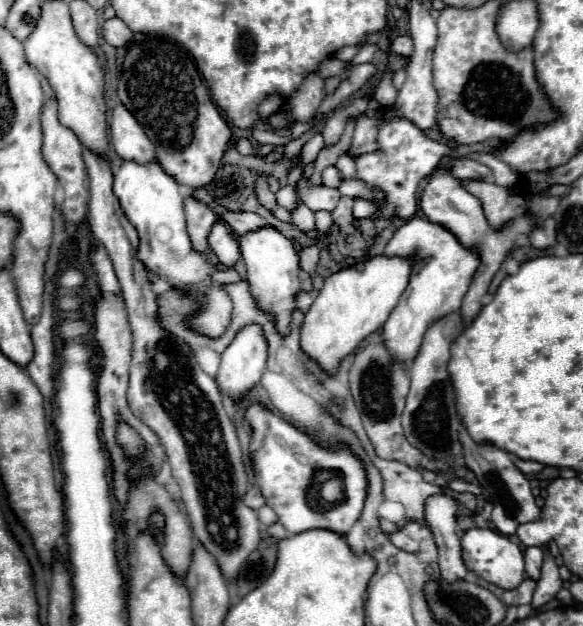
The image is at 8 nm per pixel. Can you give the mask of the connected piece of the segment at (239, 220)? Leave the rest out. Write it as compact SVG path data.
M194 190L192 194L196 198L202 198L218 214L218 218L224 220L234 230L234 234L238 234L238 236L268 226L268 222L262 216L258 216L258 214L252 214L252 212L228 212L228 210L224 210L222 206L218 206L218 204L212 202L212 198L208 196L206 190Z

